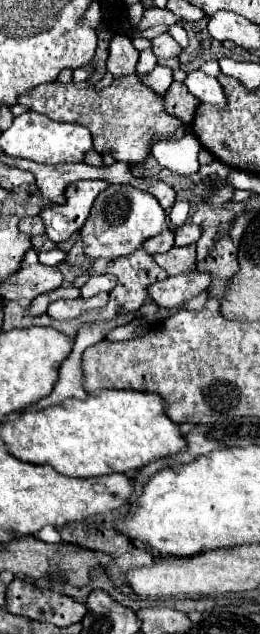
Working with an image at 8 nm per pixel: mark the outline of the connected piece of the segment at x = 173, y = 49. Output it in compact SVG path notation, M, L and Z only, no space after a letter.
M168 32L156 36L152 40L152 46L154 46L152 50L154 50L156 58L174 58L174 56L178 56L182 52L182 48L178 46L178 42Z

